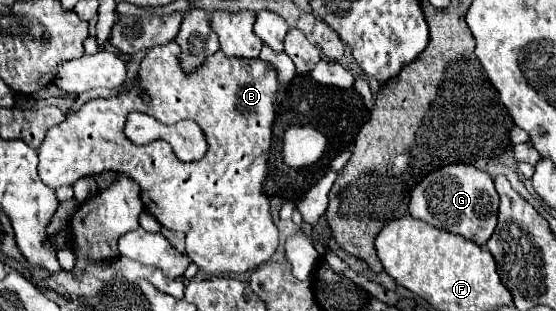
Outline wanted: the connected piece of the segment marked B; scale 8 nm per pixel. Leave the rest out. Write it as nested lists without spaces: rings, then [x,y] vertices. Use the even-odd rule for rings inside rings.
[[[175,41],[149,49],[139,65],[133,89],[109,99],[91,99],[77,113],[69,113],[61,125],[49,129],[43,139],[43,147],[39,147],[39,177],[47,187],[57,189],[61,185],[73,185],[79,177],[101,173],[105,169],[125,173],[141,185],[141,201],[145,211],[153,213],[163,227],[185,233],[185,253],[199,269],[211,275],[245,273],[265,263],[275,253],[279,243],[277,227],[273,225],[269,213],[269,199],[263,195],[271,147],[271,123],[275,119],[273,97],[279,89],[277,73],[261,59],[227,59],[223,51],[217,51],[203,67],[199,67],[199,71],[187,75],[179,67],[179,53],[181,49]],[[143,91],[149,93],[151,101],[141,99]],[[131,111],[153,115],[163,125],[173,125],[181,119],[201,123],[201,129],[209,141],[205,157],[195,163],[183,163],[163,139],[147,145],[133,145],[123,133],[123,125]]]

